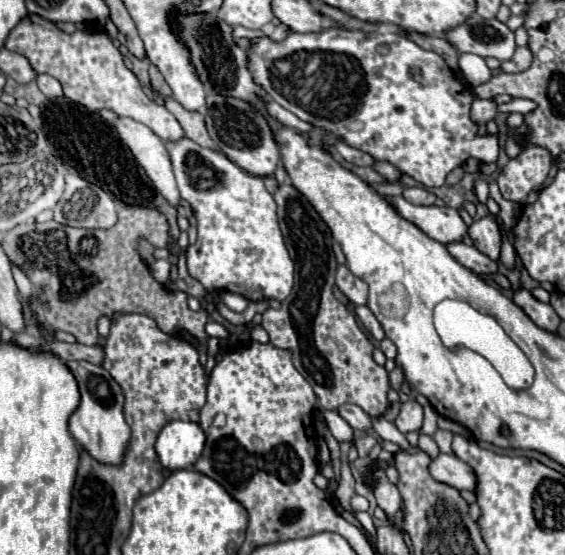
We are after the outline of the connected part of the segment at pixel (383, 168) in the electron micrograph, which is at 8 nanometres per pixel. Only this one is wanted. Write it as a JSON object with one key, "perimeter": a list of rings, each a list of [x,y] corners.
{"perimeter":[[[374,161],[372,169],[378,171],[388,183],[398,183],[398,181],[400,181],[400,175],[402,175],[402,173],[400,173],[394,165],[390,165],[388,161]]]}

